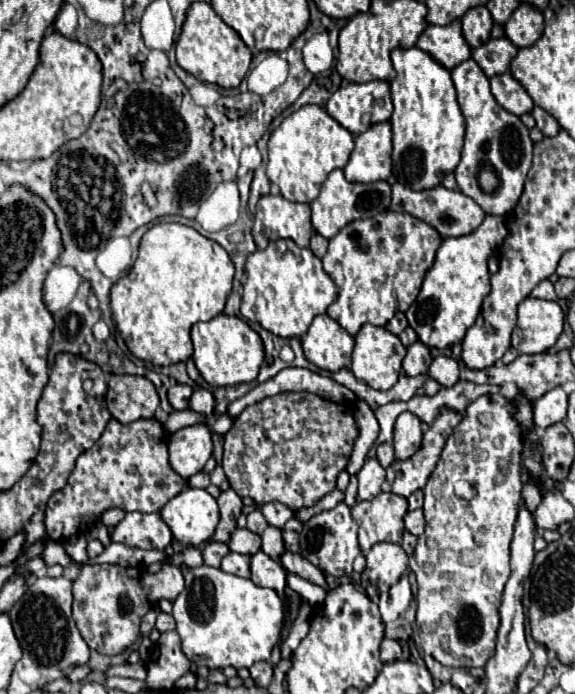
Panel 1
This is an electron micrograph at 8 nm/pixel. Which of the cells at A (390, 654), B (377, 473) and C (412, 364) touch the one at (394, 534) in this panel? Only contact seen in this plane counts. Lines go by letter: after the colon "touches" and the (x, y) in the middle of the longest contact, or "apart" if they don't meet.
A: apart
B: touches (371, 498)
C: apart

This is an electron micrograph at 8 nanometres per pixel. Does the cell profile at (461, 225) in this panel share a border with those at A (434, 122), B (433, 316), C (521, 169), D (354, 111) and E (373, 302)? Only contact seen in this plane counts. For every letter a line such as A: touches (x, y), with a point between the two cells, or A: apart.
A: touches (417, 190)
B: touches (468, 233)
C: touches (473, 200)
D: apart
E: touches (419, 219)

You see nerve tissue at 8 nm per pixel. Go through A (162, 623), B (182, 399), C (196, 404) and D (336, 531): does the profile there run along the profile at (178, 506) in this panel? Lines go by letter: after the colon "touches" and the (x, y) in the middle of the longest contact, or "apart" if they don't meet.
A: apart
B: apart
C: apart
D: apart

